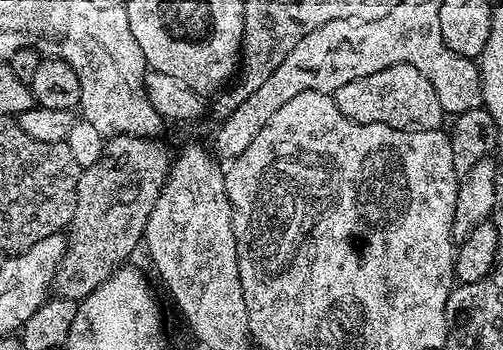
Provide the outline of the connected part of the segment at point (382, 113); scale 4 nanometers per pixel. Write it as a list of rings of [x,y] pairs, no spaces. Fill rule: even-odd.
[[[407,63],[388,65],[388,69],[380,69],[380,73],[368,73],[368,77],[356,77],[356,81],[348,81],[348,85],[340,85],[340,89],[332,92],[334,104],[352,121],[361,123],[383,123],[389,127],[405,127],[407,129],[432,129],[443,126],[444,112],[440,105],[440,97],[436,97],[436,89],[432,89],[432,81]]]

